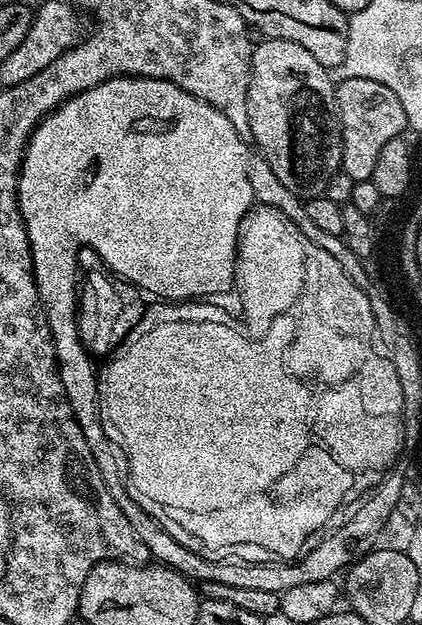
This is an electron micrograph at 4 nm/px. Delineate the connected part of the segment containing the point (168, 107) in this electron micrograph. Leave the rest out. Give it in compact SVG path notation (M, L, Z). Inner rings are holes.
M127 76L108 78L102 84L98 84L89 90L81 90L79 94L66 99L63 104L51 110L34 128L34 132L28 138L28 147L24 149L24 158L20 161L20 177L16 179L16 203L20 206L20 215L22 216L24 227L28 233L28 247L32 253L32 271L34 272L34 280L38 288L40 307L44 309L44 319L50 328L50 336L52 337L54 352L56 353L56 367L58 368L60 383L62 384L62 388L66 388L66 400L70 400L70 408L78 420L78 428L82 428L82 436L86 436L86 444L90 444L90 452L94 456L94 464L102 476L102 484L106 484L106 492L110 492L110 496L114 496L114 504L118 504L118 508L122 508L122 516L126 516L130 528L134 528L134 536L138 536L138 540L142 544L146 544L149 555L159 565L169 566L171 569L176 570L180 574L184 574L185 577L195 580L197 583L217 582L218 584L230 584L234 588L255 588L265 590L266 592L274 592L279 595L286 588L294 588L298 584L311 584L314 580L326 580L327 578L335 579L341 572L347 571L348 567L353 562L358 561L363 554L371 552L377 545L376 537L379 536L380 529L387 524L388 517L391 514L395 515L397 513L400 505L400 497L406 485L406 479L400 475L400 472L394 472L390 476L386 476L386 480L382 480L382 484L378 484L371 501L368 502L367 506L364 506L364 509L359 510L359 514L355 516L354 520L346 523L344 530L341 530L336 538L332 538L332 541L323 541L323 546L320 546L310 556L305 556L302 564L295 566L293 570L264 570L264 566L250 568L248 570L243 570L241 566L208 566L208 560L207 562L200 562L200 558L195 558L195 553L190 552L190 548L178 544L178 540L174 540L174 536L170 536L170 532L166 532L166 528L162 528L162 524L158 524L158 520L154 520L148 515L132 499L132 495L128 493L125 479L122 477L122 462L118 457L117 447L114 445L112 439L106 436L106 432L102 428L102 420L100 419L100 383L94 376L94 364L92 363L89 351L84 345L84 341L80 338L78 324L76 323L78 317L76 249L79 246L89 246L89 251L96 251L102 257L110 258L113 262L113 272L128 274L128 278L136 278L136 282L140 282L143 286L148 286L152 290L160 290L160 294L204 294L204 290L220 290L223 286L227 286L230 270L212 270L212 266L224 266L224 262L228 262L228 198L232 198L232 202L236 202L236 206L244 206L247 202L253 200L253 198L263 199L269 204L278 204L280 211L290 221L297 224L308 222L301 199L297 198L295 194L291 194L280 183L278 176L274 176L274 172L270 168L268 161L253 149L245 139L240 138L238 132L234 132L234 124L230 124L230 120L226 120L226 116L222 116L222 112L218 112L218 108L206 104L206 100L198 100L198 96L194 96L190 92L178 88L178 84L167 82L161 78L129 78Z

